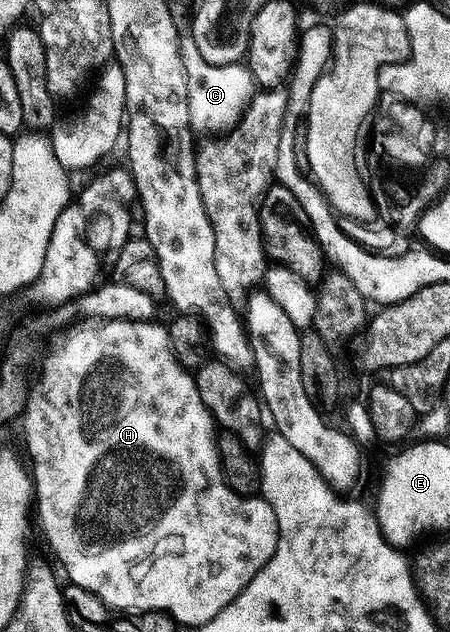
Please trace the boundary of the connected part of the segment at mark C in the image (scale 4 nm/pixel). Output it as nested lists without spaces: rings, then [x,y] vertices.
[[[192,37],[182,38],[181,56],[189,78],[189,122],[194,132],[221,133],[232,127],[255,91],[253,76],[250,75],[248,66],[216,67],[203,61],[203,57],[199,57],[199,49],[195,49]]]

